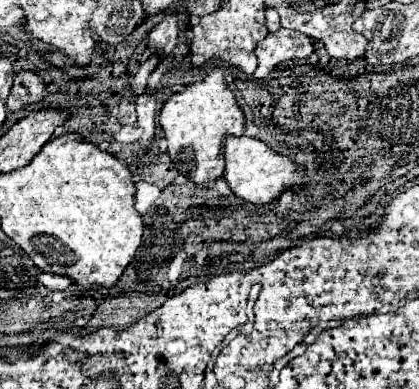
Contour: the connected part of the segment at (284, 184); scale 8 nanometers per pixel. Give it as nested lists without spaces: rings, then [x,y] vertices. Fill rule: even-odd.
[[[230,136],[224,146],[224,156],[226,156],[224,180],[234,190],[236,196],[240,196],[250,204],[270,204],[284,190],[302,188],[306,184],[304,168],[294,160],[270,150],[270,146],[266,146],[262,140],[256,140],[250,136],[240,136],[240,138]],[[274,154],[276,154],[276,160],[274,160]]]

